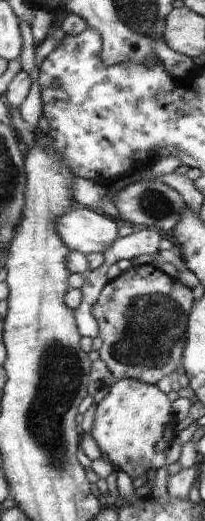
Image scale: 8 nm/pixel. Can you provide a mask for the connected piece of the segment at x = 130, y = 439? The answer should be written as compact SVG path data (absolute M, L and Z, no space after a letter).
M135 378L116 380L107 397L97 404L92 436L102 454L132 480L144 477L148 470L169 467L165 449L171 446L177 436L171 402L157 385Z

